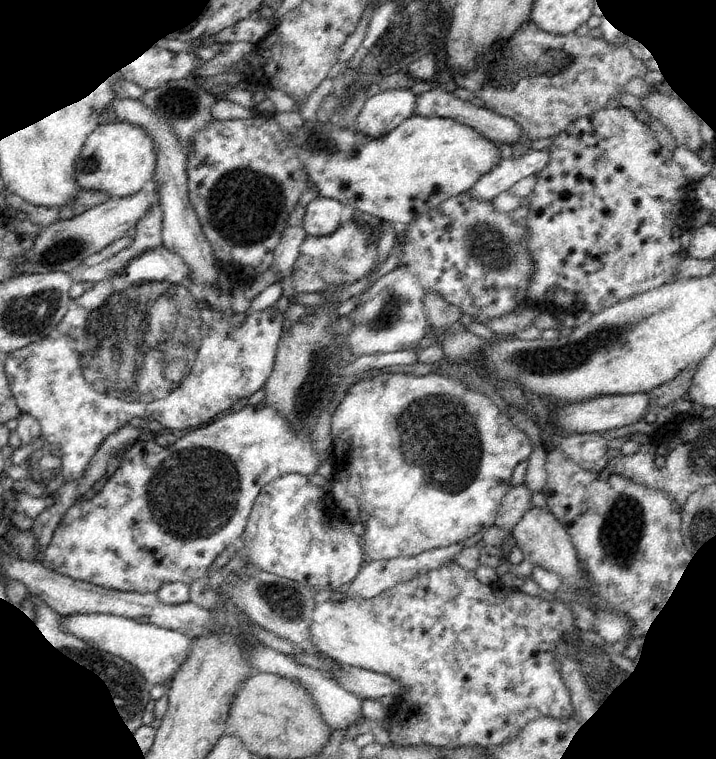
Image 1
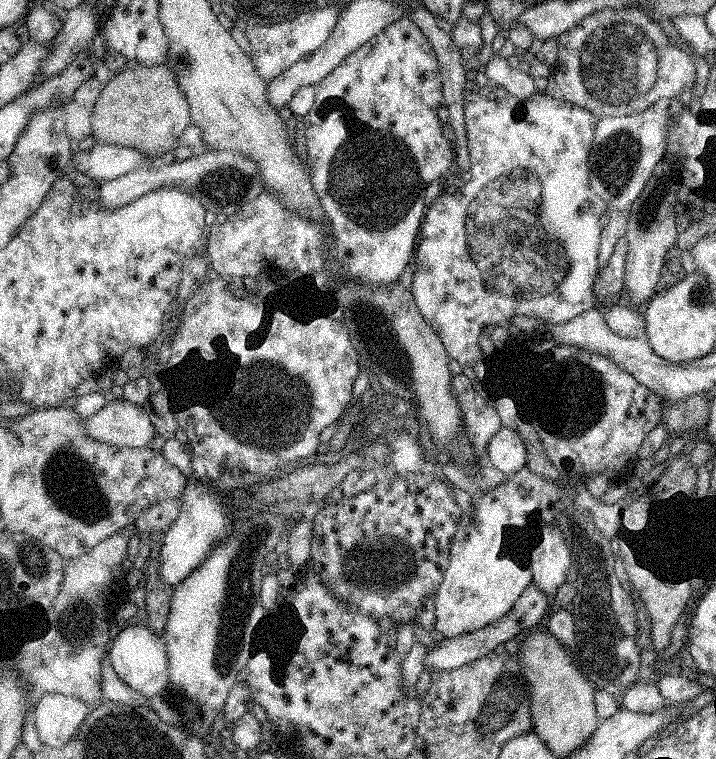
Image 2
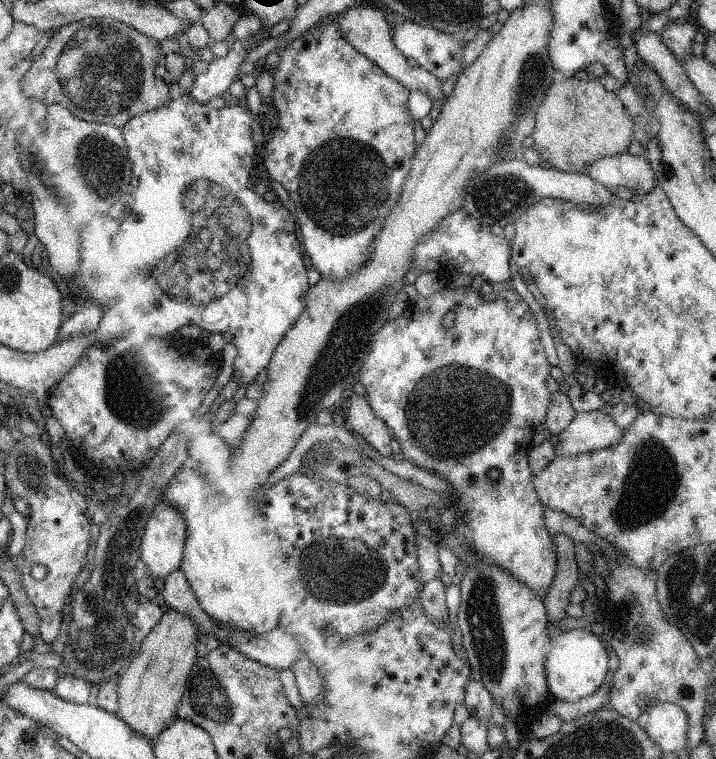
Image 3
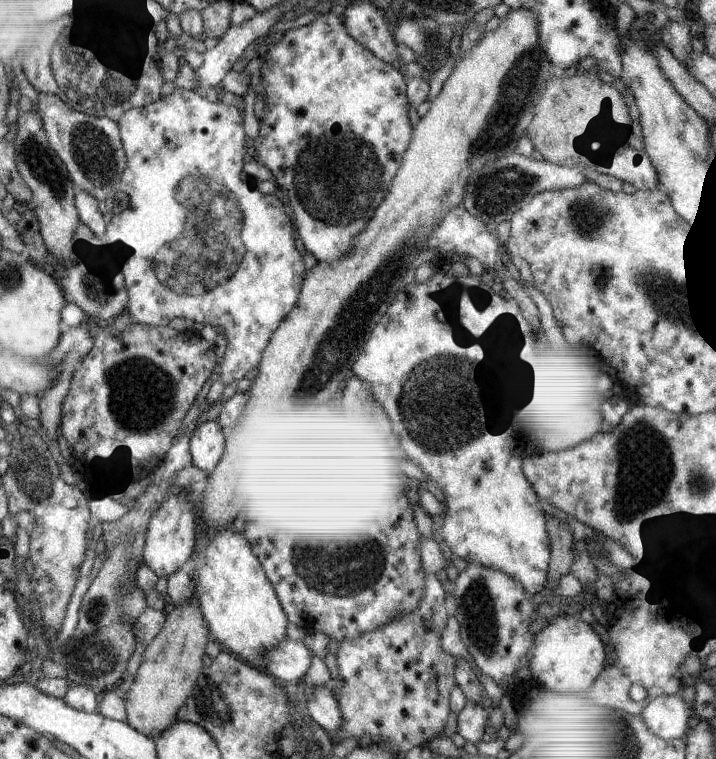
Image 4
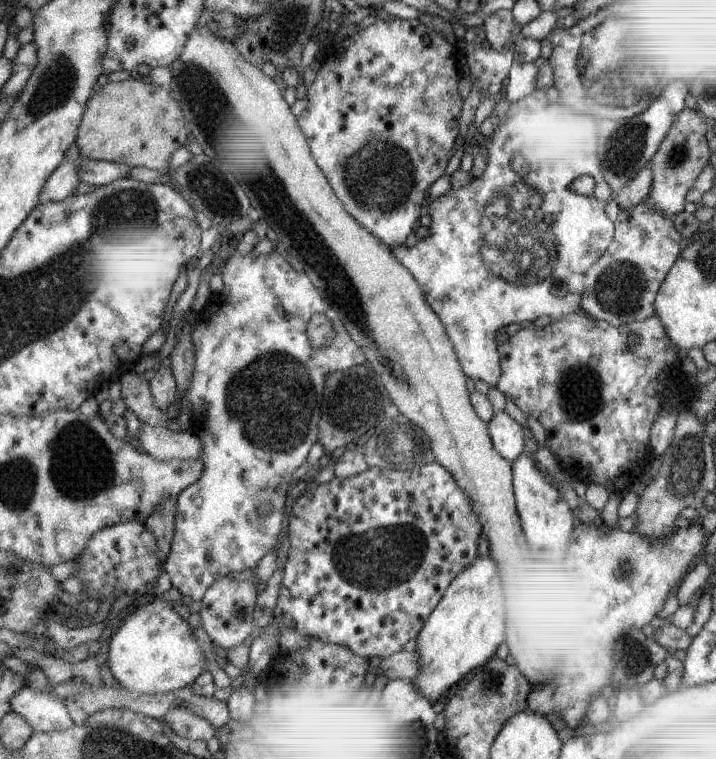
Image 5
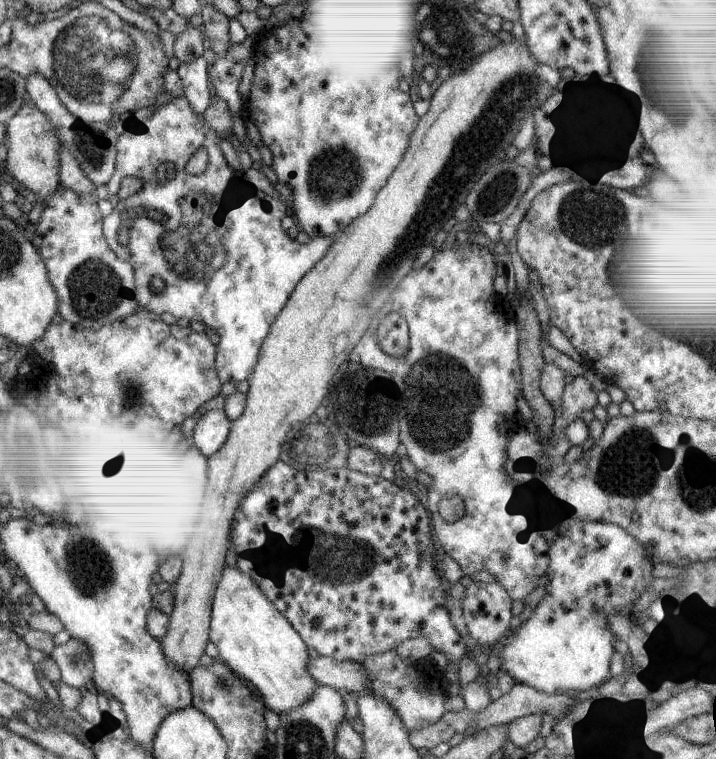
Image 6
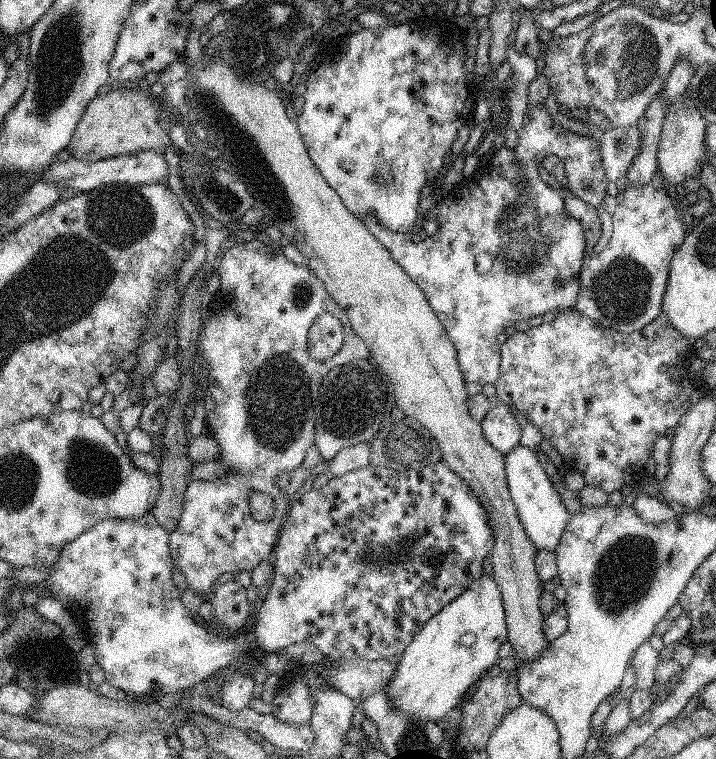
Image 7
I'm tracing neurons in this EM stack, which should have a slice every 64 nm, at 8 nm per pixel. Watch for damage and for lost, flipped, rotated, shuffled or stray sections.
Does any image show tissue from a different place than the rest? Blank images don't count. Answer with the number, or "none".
none

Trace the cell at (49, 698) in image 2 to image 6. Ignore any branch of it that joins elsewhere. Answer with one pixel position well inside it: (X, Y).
(696, 701)

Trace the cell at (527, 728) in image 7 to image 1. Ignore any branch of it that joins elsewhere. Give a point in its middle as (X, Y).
(563, 1)

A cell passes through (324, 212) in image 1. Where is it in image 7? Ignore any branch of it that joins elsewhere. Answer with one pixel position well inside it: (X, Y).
(501, 430)

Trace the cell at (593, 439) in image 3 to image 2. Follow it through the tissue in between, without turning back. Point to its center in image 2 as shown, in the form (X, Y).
(120, 423)

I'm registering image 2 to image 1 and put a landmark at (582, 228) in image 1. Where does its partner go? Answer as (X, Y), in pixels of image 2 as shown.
(337, 649)

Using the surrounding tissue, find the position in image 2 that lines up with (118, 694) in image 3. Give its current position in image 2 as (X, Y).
(593, 702)

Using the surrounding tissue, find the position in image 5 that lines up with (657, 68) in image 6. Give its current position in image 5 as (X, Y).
(58, 68)

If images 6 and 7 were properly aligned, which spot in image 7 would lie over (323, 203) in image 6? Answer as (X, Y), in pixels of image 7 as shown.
(392, 203)

